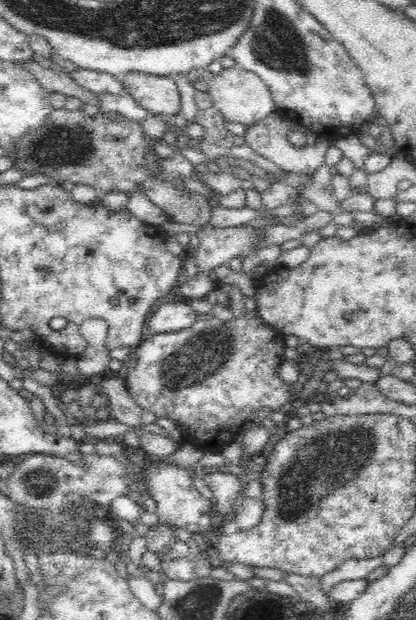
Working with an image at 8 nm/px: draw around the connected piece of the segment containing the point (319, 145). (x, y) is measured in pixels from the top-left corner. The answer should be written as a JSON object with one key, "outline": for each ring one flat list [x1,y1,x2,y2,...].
{"outline":[[274,112,266,120,247,127,244,133,245,144,254,150,254,152,260,154,260,156,264,156,264,158,270,160,270,162,274,163,274,165,278,166,285,173,311,175,324,162,329,145,324,139,316,140,312,146,304,145,300,148,290,144,288,137,294,131,291,130,291,124,292,121,288,118]]}

